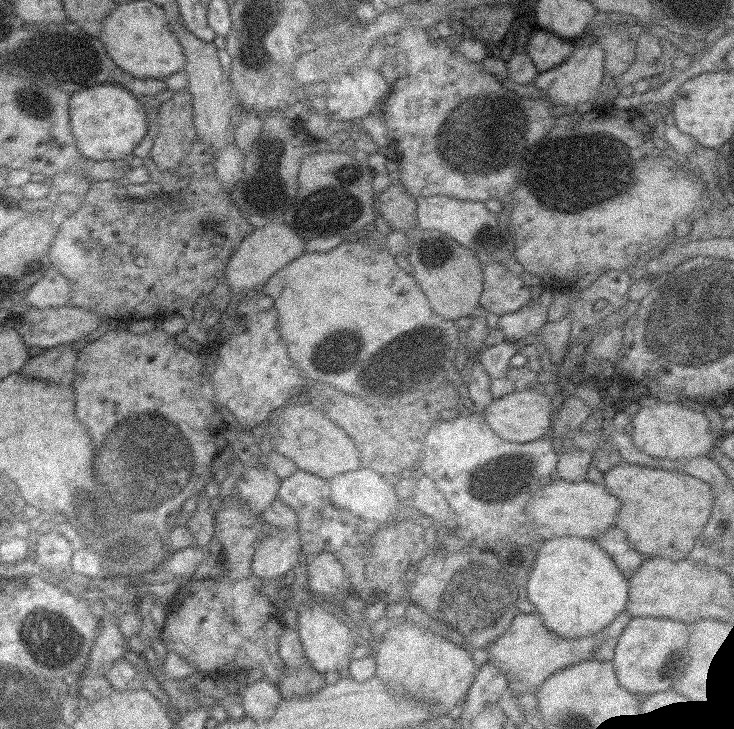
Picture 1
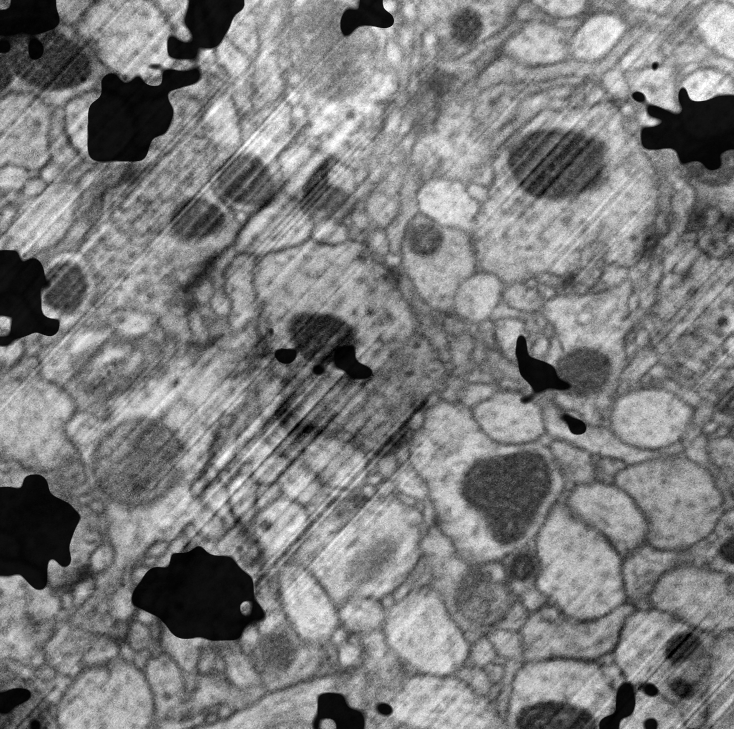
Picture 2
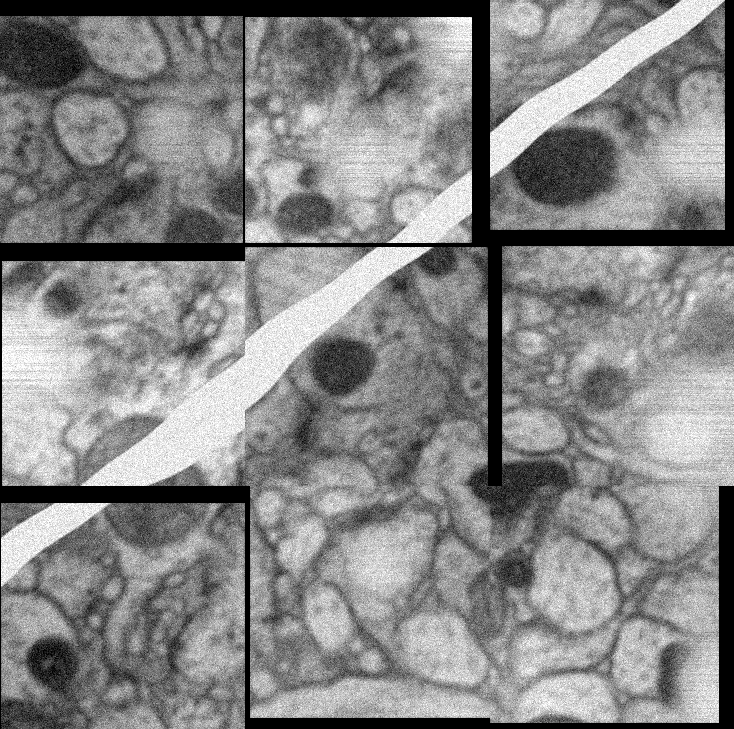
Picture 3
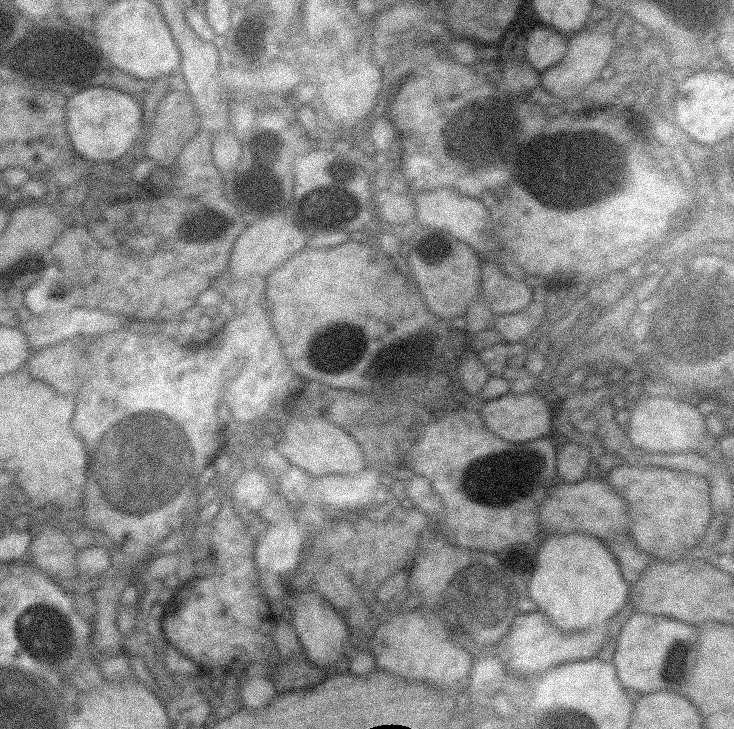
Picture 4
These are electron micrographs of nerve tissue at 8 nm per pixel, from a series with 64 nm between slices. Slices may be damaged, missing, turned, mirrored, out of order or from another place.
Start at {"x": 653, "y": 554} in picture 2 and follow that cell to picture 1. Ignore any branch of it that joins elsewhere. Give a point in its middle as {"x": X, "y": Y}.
{"x": 612, "y": 542}

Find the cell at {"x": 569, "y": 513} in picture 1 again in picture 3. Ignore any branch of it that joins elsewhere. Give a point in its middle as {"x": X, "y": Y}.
{"x": 588, "y": 512}

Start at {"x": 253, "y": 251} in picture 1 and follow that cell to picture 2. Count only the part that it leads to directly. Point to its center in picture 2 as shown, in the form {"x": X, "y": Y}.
{"x": 285, "y": 223}

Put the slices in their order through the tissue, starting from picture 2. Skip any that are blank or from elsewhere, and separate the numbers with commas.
2, 3, 4, 1

